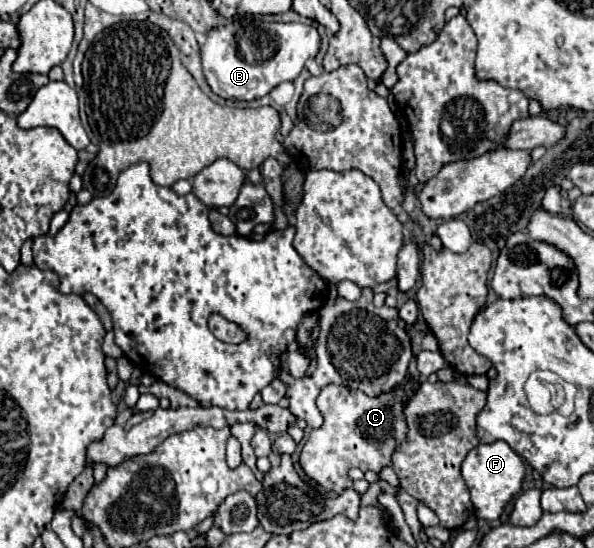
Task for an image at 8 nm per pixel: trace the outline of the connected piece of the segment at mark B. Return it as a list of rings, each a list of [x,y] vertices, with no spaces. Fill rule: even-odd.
[[[238,16],[230,24],[210,30],[200,50],[202,50],[204,76],[214,94],[226,100],[256,100],[266,96],[278,84],[294,80],[302,72],[306,60],[316,56],[318,48],[320,48],[320,34],[310,24],[296,24],[296,22],[280,24],[280,22],[260,20],[258,16]]]

